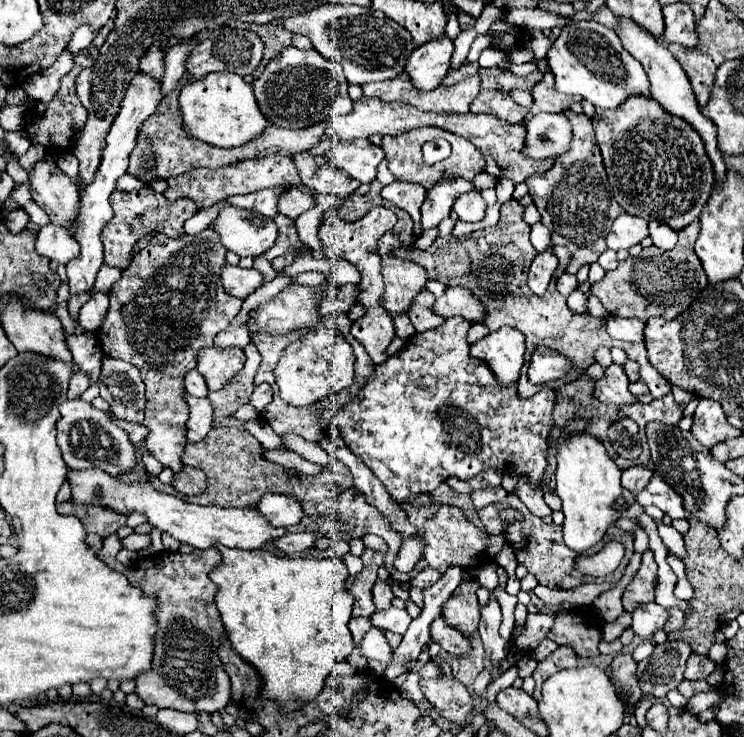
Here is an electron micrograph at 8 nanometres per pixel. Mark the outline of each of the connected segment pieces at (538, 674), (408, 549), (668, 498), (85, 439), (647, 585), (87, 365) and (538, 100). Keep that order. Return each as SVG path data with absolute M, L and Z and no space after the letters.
M558 647L552 655L548 655L546 659L538 661L538 667L534 671L534 679L536 679L536 689L534 689L534 699L540 701L542 697L542 683L552 677L554 673L562 671L562 669L572 669L576 667L576 661L578 661L578 655L572 647Z
M404 537L394 565L396 565L398 571L408 573L408 571L414 569L414 565L420 561L420 557L422 557L422 543L414 537Z
M654 475L652 481L644 487L644 491L640 495L636 495L636 501L644 507L646 505L656 505L658 509L662 509L672 519L684 517L684 507L682 507L680 495L674 493L674 489L658 475Z
M82 399L64 401L60 405L60 419L56 421L56 431L58 447L70 469L100 467L110 475L118 475L124 471L132 471L136 467L134 445L128 441L126 431L116 427L102 411L98 411L90 403L84 403Z
M648 549L642 555L642 565L636 575L636 581L632 581L624 591L624 609L632 613L636 605L654 601L656 587L658 587L658 565L654 561L654 553Z
M80 333L80 335L74 335L74 337L66 335L66 341L68 341L68 349L70 349L74 361L80 367L80 373L88 373L90 383L96 383L98 373L100 373L100 359L102 359L98 339L94 335Z
M552 71L544 73L542 81L534 85L534 107L532 107L532 115L546 111L546 113L562 113L564 109L568 109L572 103L582 101L582 97L576 95L564 95L556 91L556 81L552 77Z

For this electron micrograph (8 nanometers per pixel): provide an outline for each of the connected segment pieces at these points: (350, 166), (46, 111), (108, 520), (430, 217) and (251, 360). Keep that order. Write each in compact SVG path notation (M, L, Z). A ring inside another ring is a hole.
M332 137L306 152L312 156L319 156L328 151L326 153L328 161L332 165L344 169L350 177L358 179L360 183L370 183L376 179L376 167L384 159L382 147L374 145L368 139L350 139L350 141L340 141L338 145L336 143L338 143L338 139Z
M86 47L82 51L78 51L78 55L74 57L74 67L72 71L62 77L60 81L60 89L56 93L56 97L48 103L40 103L36 101L30 109L28 109L28 125L24 125L24 133L26 133L26 139L32 143L32 145L44 145L46 147L46 153L50 155L60 155L64 151L72 151L74 145L76 145L76 137L80 135L80 127L84 125L84 121L88 119L86 115L86 109L82 107L82 103L78 101L78 95L76 95L76 87L74 87L74 77L84 69L84 67L90 67L98 57L98 49L94 47Z
M64 501L58 503L58 511L62 515L80 517L86 533L98 533L100 537L108 537L126 525L126 515L96 505L76 505L74 501Z
M462 177L440 179L432 189L428 189L424 205L420 209L422 229L438 227L438 223L450 215L456 197L462 193L468 193L472 189L474 189L474 185L470 181L464 181Z
M250 343L244 347L244 355L246 355L246 365L242 367L240 373L236 373L236 377L224 385L224 389L210 393L210 401L212 401L212 411L214 411L214 421L224 421L230 419L232 413L250 401L252 389L254 389L254 375L256 369L260 365L260 353L256 351L256 347Z

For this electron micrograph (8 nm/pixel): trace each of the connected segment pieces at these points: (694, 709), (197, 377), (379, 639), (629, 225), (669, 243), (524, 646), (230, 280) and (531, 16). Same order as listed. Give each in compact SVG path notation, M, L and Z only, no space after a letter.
M716 691L694 695L694 697L690 697L690 699L688 699L688 705L686 705L686 709L688 709L690 713L698 715L698 713L702 713L702 711L710 709L710 707L712 707L712 705L718 701L718 697L716 697L716 695L718 695Z
M192 369L192 371L186 373L184 387L186 387L186 393L190 393L194 397L206 397L208 395L206 381L204 381L204 377L200 373L196 373L196 369Z
M372 627L370 631L366 631L366 635L362 637L358 649L360 649L360 653L366 659L376 659L384 667L388 667L392 663L392 659L394 659L394 649L390 647L386 635L380 629L376 629L376 627Z
M622 213L616 217L606 237L606 243L608 243L608 249L618 251L618 249L630 249L632 245L640 243L646 237L648 237L648 223L640 217Z
M658 221L650 223L650 237L652 237L654 245L664 249L664 251L672 249L676 245L676 241L678 241L678 233L674 229L670 229L668 225L658 223Z
M530 613L528 615L528 623L526 623L526 631L518 637L516 641L516 647L522 649L522 651L534 651L546 637L548 637L548 631L552 629L554 625L554 617L552 615L542 615L542 613Z
M224 265L222 269L222 287L232 297L246 299L260 285L262 275L256 269L242 269L236 265Z
M510 9L504 17L508 23L516 25L516 27L522 27L522 29L538 29L538 31L544 31L544 29L552 29L552 27L562 27L566 23L566 19L554 15L554 13L548 13L548 11L542 11L542 9Z

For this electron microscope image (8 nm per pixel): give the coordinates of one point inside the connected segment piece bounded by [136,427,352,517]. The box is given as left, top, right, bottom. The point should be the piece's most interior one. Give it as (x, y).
(238, 475)

